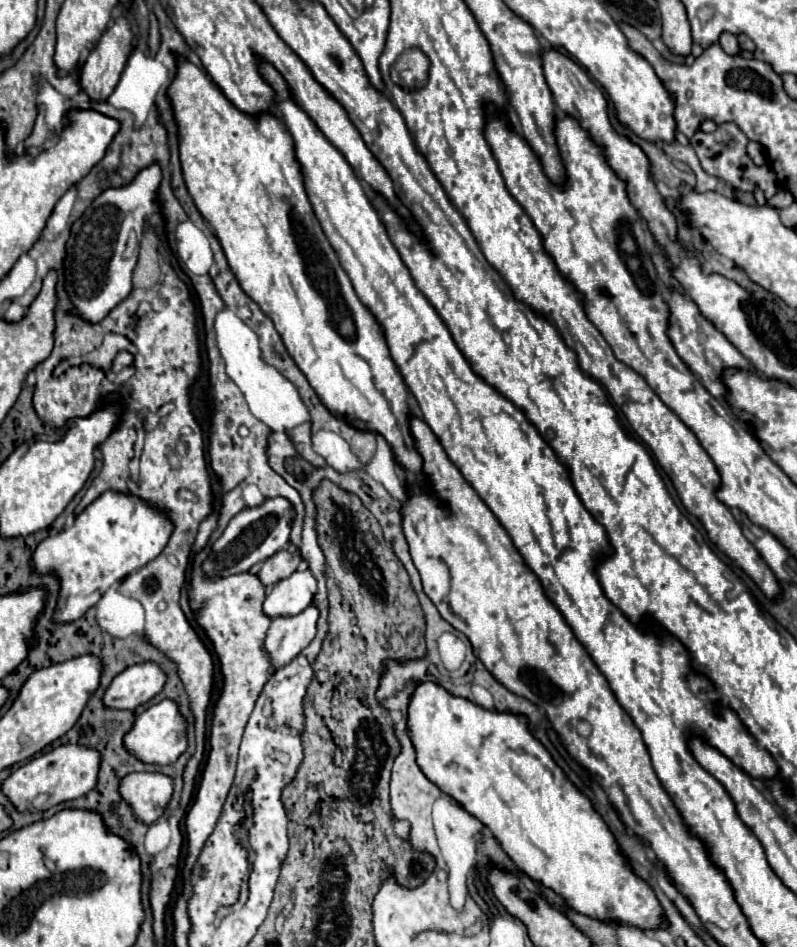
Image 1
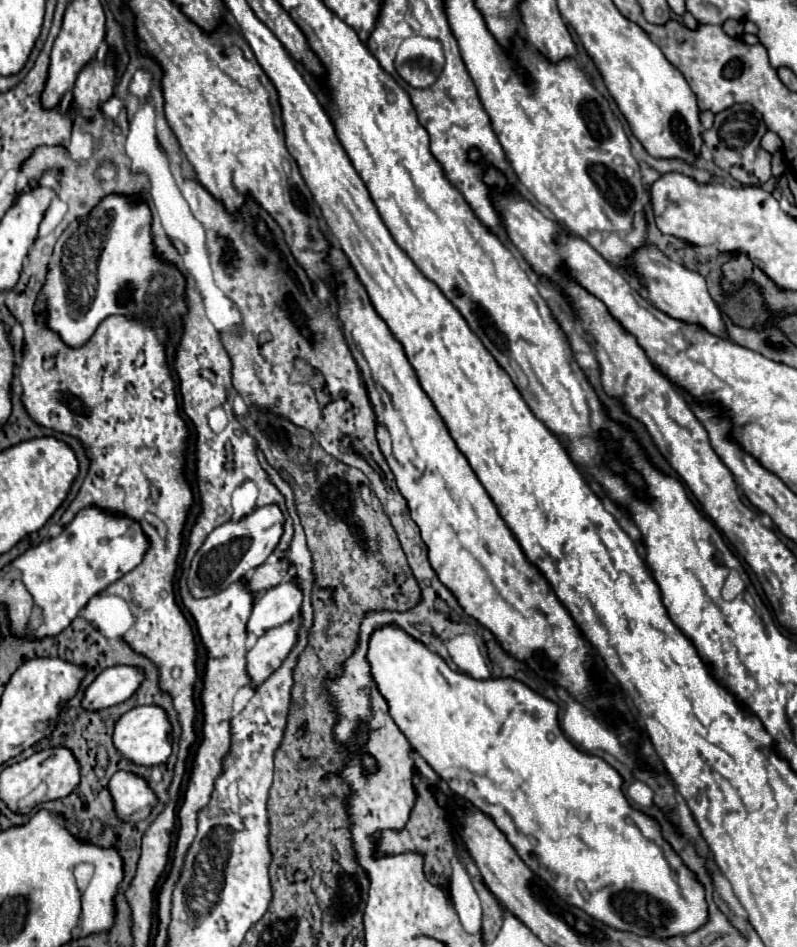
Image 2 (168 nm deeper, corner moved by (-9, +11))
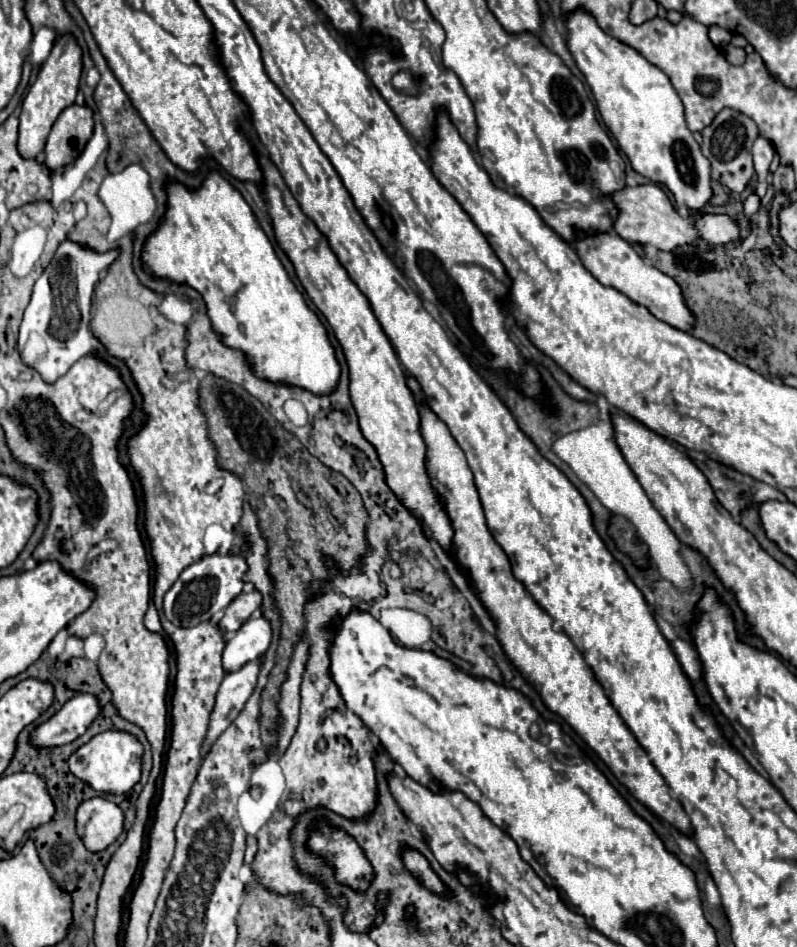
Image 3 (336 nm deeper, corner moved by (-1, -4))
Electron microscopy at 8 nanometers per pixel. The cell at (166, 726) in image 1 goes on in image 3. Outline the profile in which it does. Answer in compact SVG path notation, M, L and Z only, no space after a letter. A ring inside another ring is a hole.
M101 732L93 736L87 744L83 744L73 756L69 758L69 770L79 780L85 780L95 792L107 792L107 794L125 794L129 792L141 778L141 756L143 746L139 740L127 732Z

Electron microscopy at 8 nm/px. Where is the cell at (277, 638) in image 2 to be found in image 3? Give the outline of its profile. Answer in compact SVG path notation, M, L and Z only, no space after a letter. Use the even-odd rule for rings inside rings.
M249 662L241 670L231 672L223 678L209 718L209 728L205 734L205 750L237 718L237 714L241 712L243 704L247 702L257 684L257 674L259 674L259 662Z

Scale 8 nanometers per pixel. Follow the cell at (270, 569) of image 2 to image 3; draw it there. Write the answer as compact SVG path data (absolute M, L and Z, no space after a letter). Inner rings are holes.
M251 590L247 594L239 594L225 610L225 616L219 620L219 628L223 634L231 634L241 628L241 624L261 606L261 594L257 590Z

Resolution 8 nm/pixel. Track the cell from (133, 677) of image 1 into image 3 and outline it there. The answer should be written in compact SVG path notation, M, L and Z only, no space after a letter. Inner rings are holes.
M79 694L65 702L65 706L55 712L49 720L39 724L31 736L29 742L33 748L53 748L63 746L85 734L89 724L97 718L99 704L95 696L91 694Z

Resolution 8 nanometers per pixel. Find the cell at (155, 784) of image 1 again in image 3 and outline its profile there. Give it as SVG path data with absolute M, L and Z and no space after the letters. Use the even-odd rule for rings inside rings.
M99 796L81 802L77 806L75 820L77 836L85 840L85 848L89 848L89 852L105 850L123 832L123 810Z

